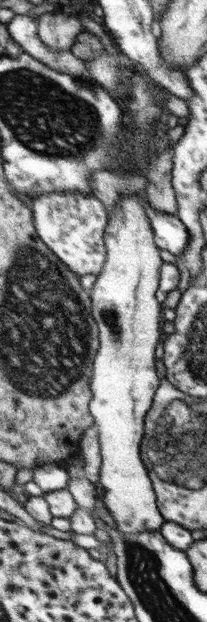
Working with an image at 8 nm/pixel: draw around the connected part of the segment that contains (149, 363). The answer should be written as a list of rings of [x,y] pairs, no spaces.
[[[135,193],[132,196],[121,197],[120,200],[113,207],[113,212],[109,213],[108,226],[105,230],[104,242],[107,243],[107,261],[101,273],[97,274],[97,280],[93,284],[93,288],[89,291],[89,298],[91,299],[91,315],[97,324],[99,334],[99,354],[97,354],[97,360],[93,362],[93,378],[91,380],[91,389],[93,390],[93,401],[91,405],[92,416],[95,421],[99,432],[99,443],[101,443],[101,455],[102,466],[100,469],[99,480],[95,483],[96,495],[99,498],[99,503],[102,503],[111,511],[113,515],[113,521],[111,522],[117,526],[117,530],[125,532],[126,534],[140,534],[141,532],[155,532],[160,531],[164,527],[166,519],[160,513],[159,505],[156,502],[156,492],[153,492],[151,488],[152,477],[151,474],[147,474],[148,468],[145,468],[144,460],[141,460],[143,456],[141,445],[143,444],[144,437],[143,432],[146,432],[146,426],[143,426],[143,416],[148,415],[148,411],[151,409],[151,400],[155,400],[156,391],[159,389],[159,376],[157,376],[157,370],[155,370],[155,346],[159,344],[159,336],[161,336],[161,314],[163,314],[163,308],[159,304],[159,299],[156,297],[157,290],[160,288],[160,270],[161,265],[164,264],[164,260],[161,256],[161,249],[156,245],[155,232],[152,228],[152,223],[149,222],[147,212],[141,204],[141,194]]]

